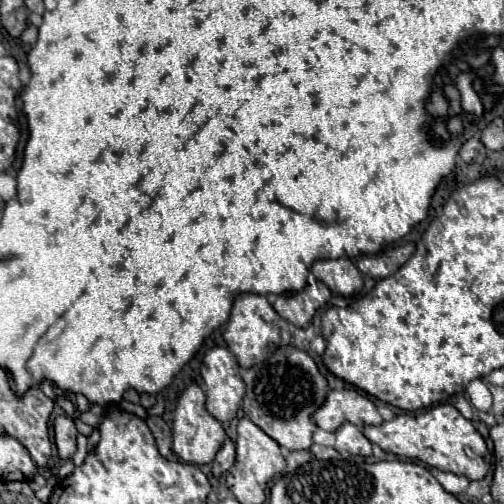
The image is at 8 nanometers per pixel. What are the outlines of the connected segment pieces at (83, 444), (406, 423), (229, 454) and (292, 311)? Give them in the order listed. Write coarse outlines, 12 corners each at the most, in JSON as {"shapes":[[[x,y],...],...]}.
{"shapes":[[[77,435],[77,450],[72,457],[75,466],[83,464],[88,453],[87,438]],[[449,403],[363,435],[387,453],[483,479],[483,437]],[[227,437],[213,461],[213,475],[223,475],[235,461],[235,443]],[[309,274],[305,288],[279,295],[273,309],[291,325],[307,327],[331,299]]]}

